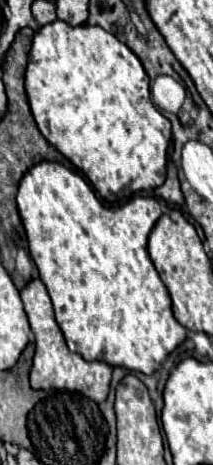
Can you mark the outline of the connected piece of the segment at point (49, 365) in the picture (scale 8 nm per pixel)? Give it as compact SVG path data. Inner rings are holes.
M40 279L30 283L30 287L22 291L22 301L24 301L26 315L30 319L32 333L36 337L36 355L34 355L34 365L30 371L32 389L66 389L66 391L78 391L96 403L104 401L110 393L110 379L112 379L110 365L98 363L98 361L88 363L78 353L70 353L70 349L66 347L64 335L54 319L50 295Z

